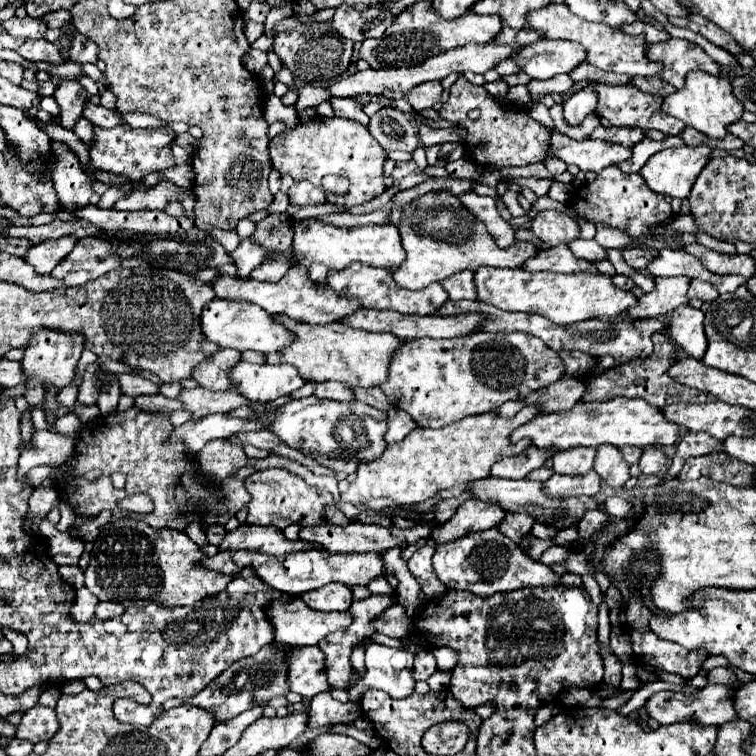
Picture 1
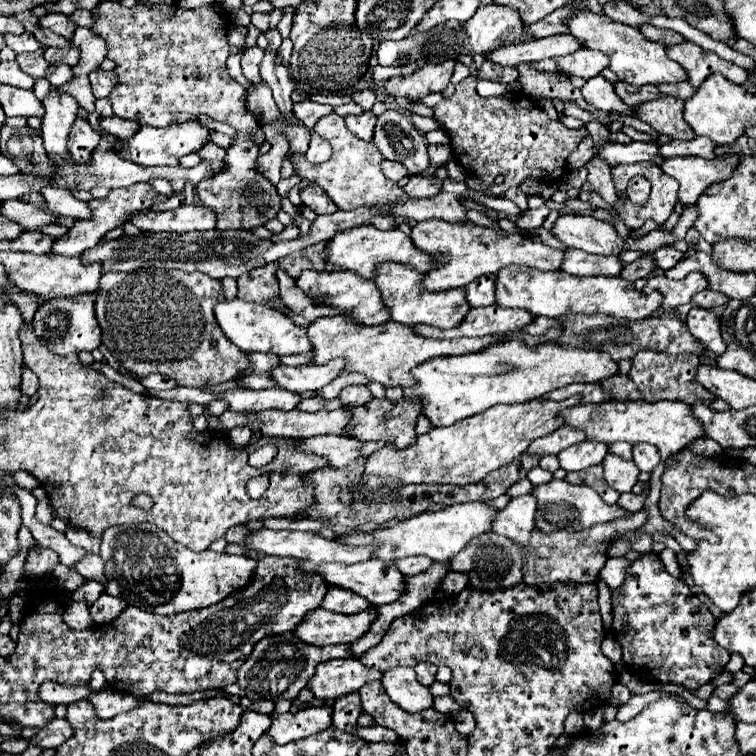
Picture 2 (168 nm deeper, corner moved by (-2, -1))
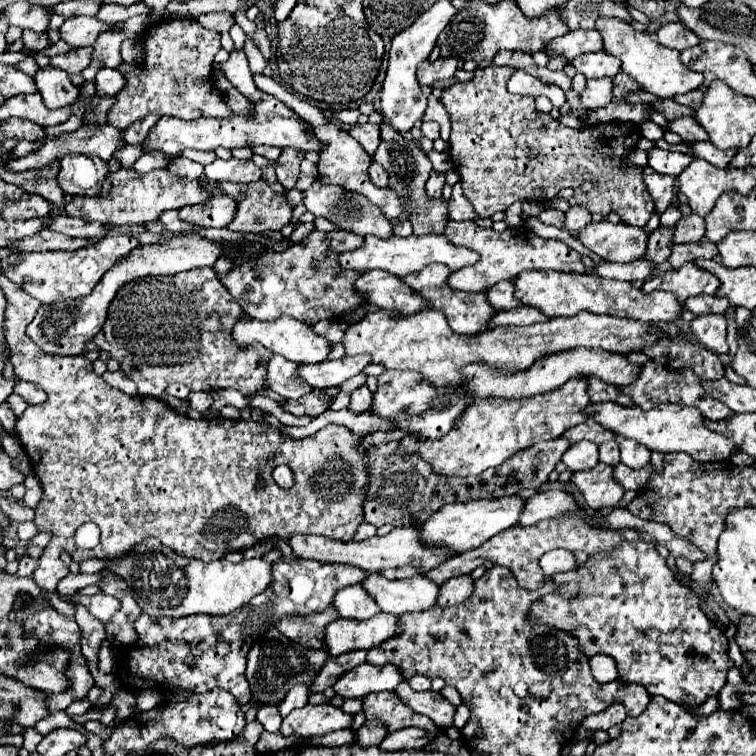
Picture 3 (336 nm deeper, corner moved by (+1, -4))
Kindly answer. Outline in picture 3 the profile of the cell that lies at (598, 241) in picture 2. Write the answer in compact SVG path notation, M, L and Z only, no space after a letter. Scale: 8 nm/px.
M600 221L582 229L580 241L604 261L630 263L644 257L648 233L642 227Z

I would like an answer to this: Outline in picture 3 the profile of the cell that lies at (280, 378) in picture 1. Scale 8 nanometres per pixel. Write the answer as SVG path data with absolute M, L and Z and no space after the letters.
M348 355L318 365L300 365L298 375L300 379L312 383L314 389L328 389L340 387L346 379L358 375L370 363L372 363L370 355L354 355L354 357Z

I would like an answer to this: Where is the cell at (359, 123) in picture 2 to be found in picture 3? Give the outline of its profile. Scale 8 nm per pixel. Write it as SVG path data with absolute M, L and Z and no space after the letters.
M354 125L350 135L362 145L362 149L368 153L368 155L374 155L378 145L380 145L380 127L378 125Z

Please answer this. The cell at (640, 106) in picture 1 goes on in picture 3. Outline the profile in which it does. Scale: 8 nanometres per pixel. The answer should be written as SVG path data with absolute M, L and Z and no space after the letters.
M684 117L684 119L676 119L670 125L670 131L678 133L684 143L698 143L698 141L708 141L708 133L704 131L704 127L700 127L696 123L696 119L692 117Z

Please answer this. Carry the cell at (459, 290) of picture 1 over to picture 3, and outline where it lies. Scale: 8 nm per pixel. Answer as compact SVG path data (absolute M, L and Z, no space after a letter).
M512 281L496 283L496 287L492 287L492 291L488 291L488 299L490 299L490 303L492 303L498 311L522 307L522 301L518 301L518 299L514 297L514 283L512 283Z

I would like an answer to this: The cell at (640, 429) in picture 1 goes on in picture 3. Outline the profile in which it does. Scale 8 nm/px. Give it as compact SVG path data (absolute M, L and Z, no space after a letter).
M592 403L586 413L596 419L602 427L612 429L618 437L628 437L636 439L638 443L646 445L650 451L658 453L674 453L674 451L684 451L688 453L694 461L706 463L706 461L728 461L736 451L736 443L732 439L710 431L704 425L704 417L696 407L686 407L686 405L674 405L674 403L662 403L652 407L650 411L642 411L640 407L622 407L616 403Z

